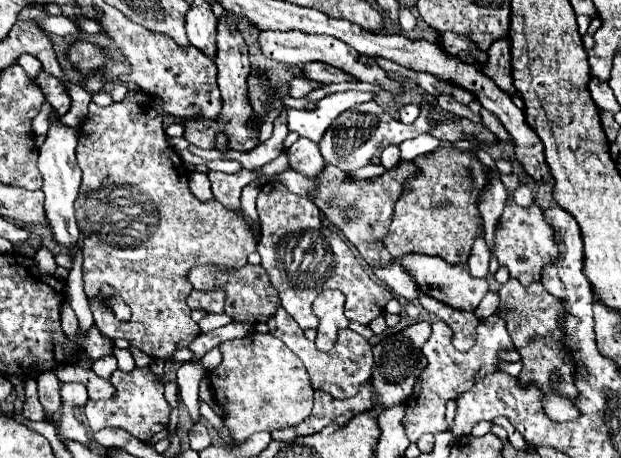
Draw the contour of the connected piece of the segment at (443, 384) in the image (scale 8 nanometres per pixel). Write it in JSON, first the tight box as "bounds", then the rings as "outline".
{"bounds":[402,314,514,442],"outline":[[[496,314],[480,322],[476,346],[468,352],[458,352],[452,346],[452,330],[448,328],[446,322],[442,320],[434,322],[432,336],[422,346],[422,354],[428,360],[428,366],[422,370],[420,382],[416,382],[416,390],[412,398],[408,398],[406,402],[406,416],[402,418],[402,426],[404,426],[408,440],[416,442],[422,434],[440,434],[448,430],[446,402],[470,390],[476,384],[476,376],[482,374],[482,368],[484,368],[484,374],[498,372],[498,364],[504,364],[504,360],[500,358],[500,352],[510,352],[510,350],[514,350],[514,344],[506,330],[506,322]]]}

